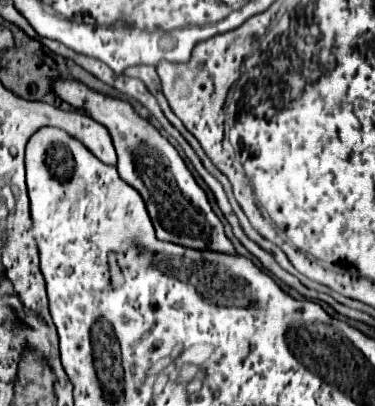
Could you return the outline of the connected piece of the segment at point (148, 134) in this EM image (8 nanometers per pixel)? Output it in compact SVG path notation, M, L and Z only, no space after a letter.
M56 81L54 91L72 107L86 109L92 119L96 119L110 131L118 153L118 173L130 187L134 187L142 195L158 239L198 251L236 255L232 241L224 233L222 221L212 211L206 193L196 183L178 151L158 133L156 127L138 117L130 103L96 93L78 81Z

